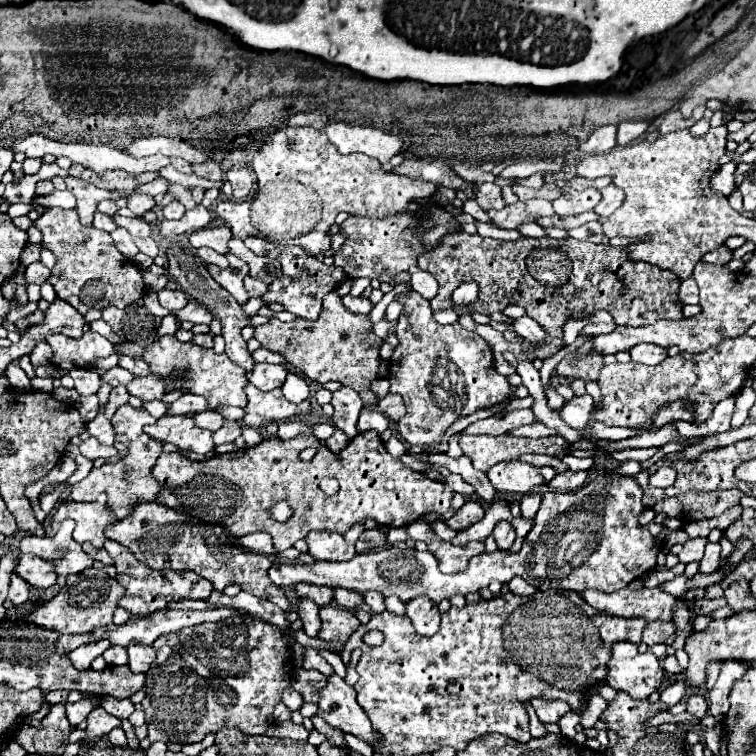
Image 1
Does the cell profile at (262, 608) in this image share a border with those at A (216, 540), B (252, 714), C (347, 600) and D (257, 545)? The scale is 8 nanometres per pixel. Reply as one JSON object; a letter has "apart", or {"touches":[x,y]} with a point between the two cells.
{"A":{"touches":[265,599]},"B":{"touches":[266,621]},"C":"apart","D":"apart"}

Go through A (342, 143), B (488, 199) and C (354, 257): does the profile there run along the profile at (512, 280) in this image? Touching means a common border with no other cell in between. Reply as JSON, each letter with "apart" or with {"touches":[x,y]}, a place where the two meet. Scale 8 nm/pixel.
{"A":"apart","B":"apart","C":{"touches":[417,257]}}

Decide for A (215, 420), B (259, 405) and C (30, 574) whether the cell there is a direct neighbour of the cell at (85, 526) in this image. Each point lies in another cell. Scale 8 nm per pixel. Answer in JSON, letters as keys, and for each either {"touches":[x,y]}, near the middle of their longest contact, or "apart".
{"A":"apart","B":"apart","C":"apart"}

